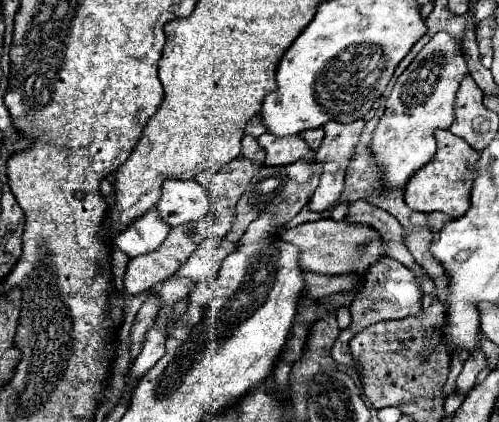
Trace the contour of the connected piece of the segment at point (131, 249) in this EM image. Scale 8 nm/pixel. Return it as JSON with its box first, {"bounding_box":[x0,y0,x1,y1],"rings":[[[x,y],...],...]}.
{"bounding_box":[115,211,171,257],"rings":[[[147,211],[147,215],[139,217],[131,227],[127,227],[123,233],[115,237],[115,247],[127,253],[127,257],[139,257],[151,251],[157,251],[165,237],[169,235],[171,227],[163,223],[157,215],[157,211]]]}

